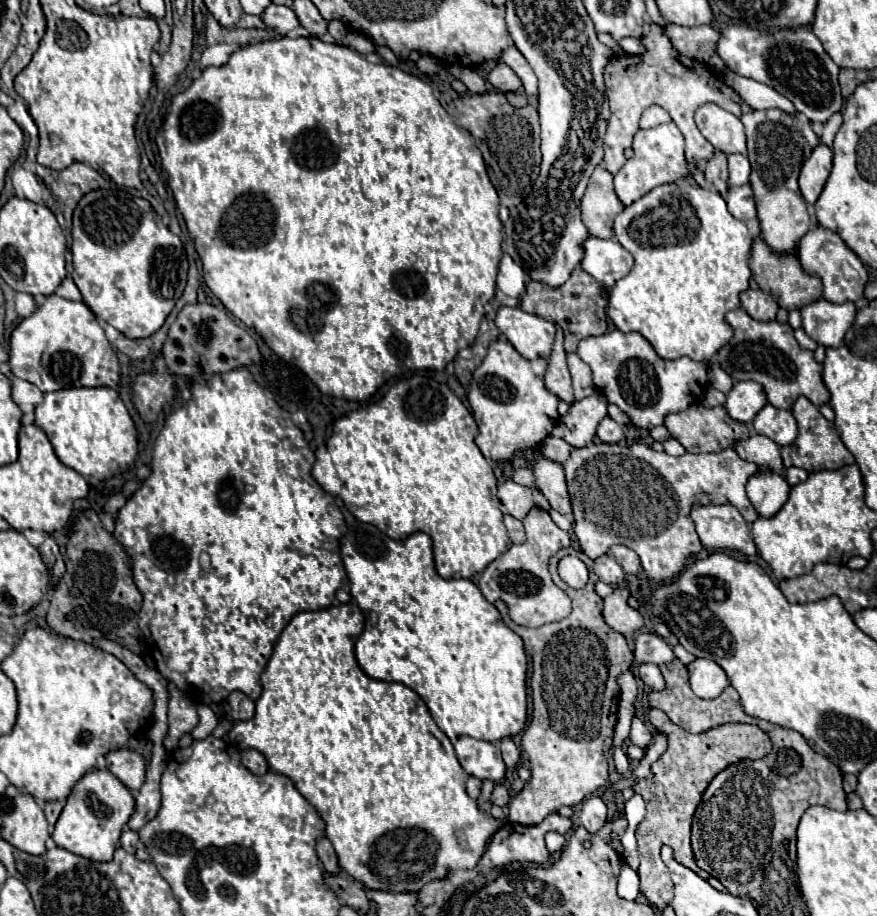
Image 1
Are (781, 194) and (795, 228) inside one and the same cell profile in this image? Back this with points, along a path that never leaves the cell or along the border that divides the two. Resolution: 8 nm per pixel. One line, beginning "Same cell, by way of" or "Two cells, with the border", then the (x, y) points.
Same cell, by way of (785, 211)

